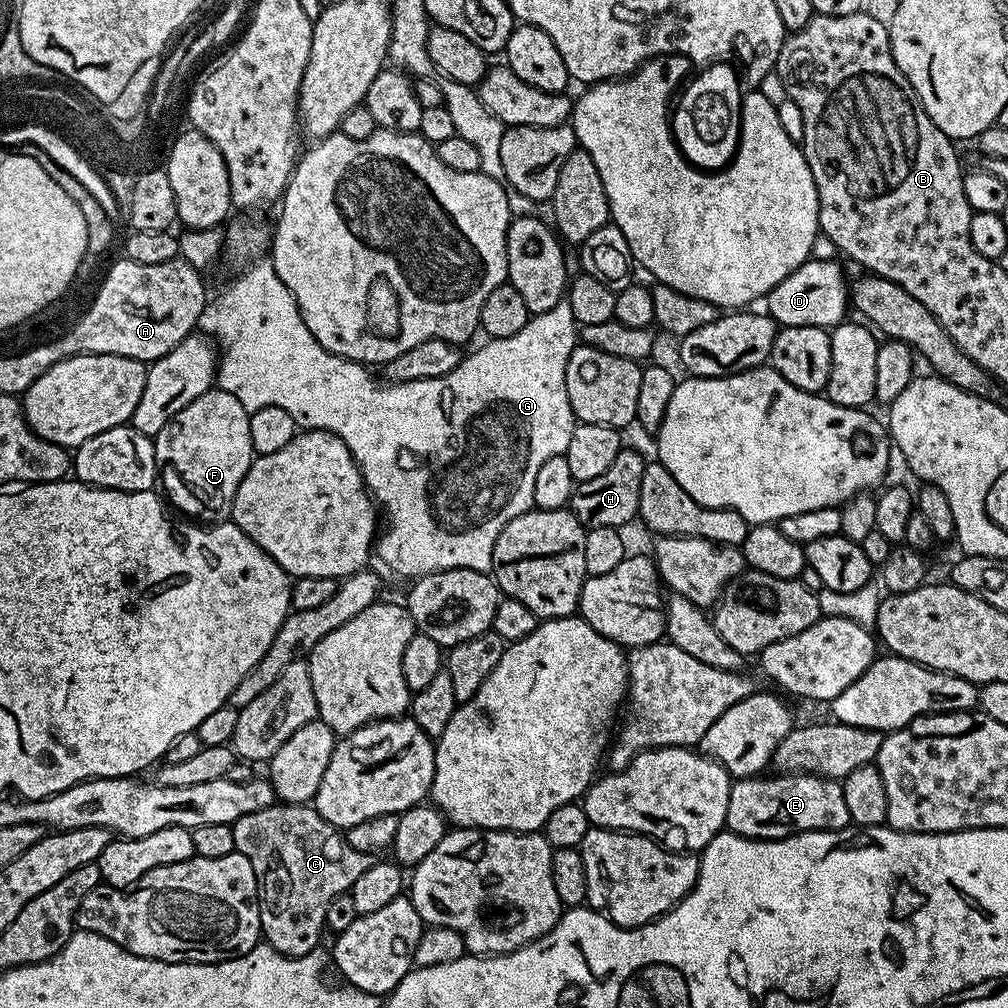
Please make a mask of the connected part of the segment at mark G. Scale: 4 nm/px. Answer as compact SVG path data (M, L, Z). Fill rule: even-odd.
M256 262L248 268L217 300L209 299L205 303L202 314L198 318L196 328L203 335L214 338L218 345L218 367L216 369L215 383L224 392L234 394L238 402L248 413L262 410L262 406L278 406L294 418L297 429L311 430L317 428L323 432L333 432L350 450L354 462L359 466L360 473L368 491L372 493L373 501L388 515L388 529L383 529L374 552L380 560L392 572L400 576L412 576L419 578L431 572L441 572L451 568L469 568L479 572L491 573L492 555L494 554L494 542L498 542L498 534L518 514L529 511L533 507L534 498L534 477L542 462L555 456L562 456L570 446L570 434L574 434L577 426L577 419L570 406L570 398L566 394L566 362L570 362L570 354L578 347L578 325L574 318L574 310L568 308L567 299L558 302L545 312L537 312L518 330L518 334L510 334L510 338L489 339L488 344L481 346L477 352L472 352L461 359L460 364L450 374L442 378L422 378L418 382L402 382L401 384L390 384L375 380L365 365L359 364L357 360L347 360L341 356L330 354L306 330L306 322L302 322L302 314L282 278L274 270L271 262Z

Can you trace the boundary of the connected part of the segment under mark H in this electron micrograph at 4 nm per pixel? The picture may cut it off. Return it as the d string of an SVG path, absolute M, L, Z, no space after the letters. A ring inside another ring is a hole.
M621 447L618 458L598 478L579 481L572 494L570 510L578 517L585 529L606 526L607 528L623 529L633 519L637 519L642 494L642 474L644 473L645 457L642 458L634 449Z

